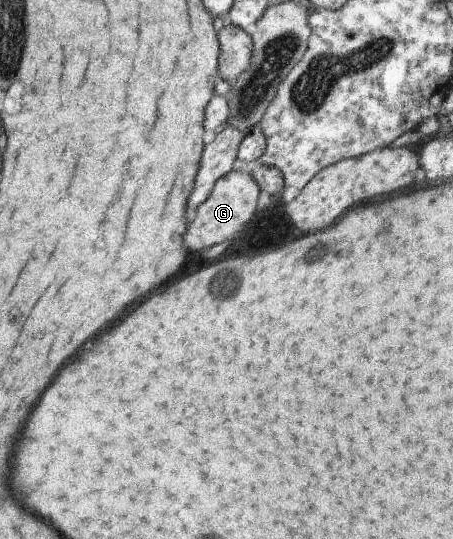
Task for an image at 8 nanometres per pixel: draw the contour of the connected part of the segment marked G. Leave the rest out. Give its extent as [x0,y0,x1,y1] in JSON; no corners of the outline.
[184,170,260,252]

